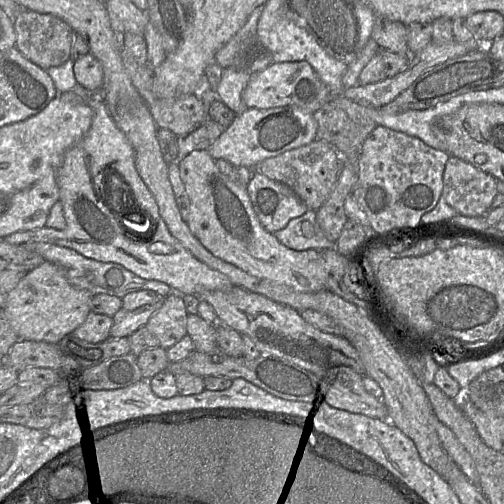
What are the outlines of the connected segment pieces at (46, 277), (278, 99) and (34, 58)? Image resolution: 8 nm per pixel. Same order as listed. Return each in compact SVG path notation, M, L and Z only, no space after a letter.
M45 261L26 273L18 285L6 295L3 310L19 340L58 344L84 323L91 312L93 295L71 285L65 270Z
M306 61L272 62L266 68L251 73L251 78L242 92L242 101L249 109L297 106L309 112L315 112L331 98L332 94L329 87Z
M21 10L14 16L16 47L21 54L44 70L60 66L70 59L71 46L76 33L62 19L47 13Z

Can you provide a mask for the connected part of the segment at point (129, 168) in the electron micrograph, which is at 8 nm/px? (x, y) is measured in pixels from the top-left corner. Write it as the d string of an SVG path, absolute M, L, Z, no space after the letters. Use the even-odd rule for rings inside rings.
M78 83L73 90L89 103L93 118L84 137L65 153L57 172L59 201L63 205L66 228L58 230L44 226L15 232L2 240L16 245L45 242L67 247L87 258L120 264L143 279L166 283L180 295L231 289L234 284L227 276L195 258L168 230L154 196L136 169L134 149L115 125L101 93L87 92ZM111 209L130 225L132 217L139 215L142 219L146 215L149 219L147 235L137 235L124 229Z

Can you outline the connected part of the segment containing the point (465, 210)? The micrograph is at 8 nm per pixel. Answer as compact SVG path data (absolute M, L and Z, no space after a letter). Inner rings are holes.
M454 156L445 165L442 182L442 196L463 216L485 216L498 194L495 177Z

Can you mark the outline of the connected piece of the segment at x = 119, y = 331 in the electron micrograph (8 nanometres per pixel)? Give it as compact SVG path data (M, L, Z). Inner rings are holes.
M165 297L148 305L141 306L135 310L125 310L123 307L112 317L113 326L110 331L110 338L129 337L142 326L146 326L153 314L160 309Z

